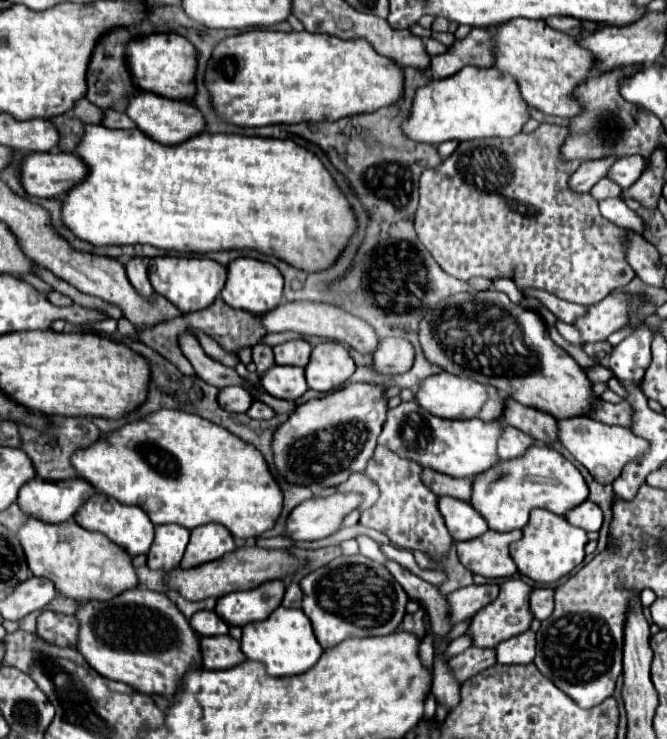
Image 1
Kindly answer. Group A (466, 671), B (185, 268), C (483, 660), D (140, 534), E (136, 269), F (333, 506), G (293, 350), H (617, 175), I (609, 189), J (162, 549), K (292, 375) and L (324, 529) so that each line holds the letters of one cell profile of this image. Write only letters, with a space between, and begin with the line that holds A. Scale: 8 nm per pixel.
A C
B
D
E
F L
G
H
I
J
K

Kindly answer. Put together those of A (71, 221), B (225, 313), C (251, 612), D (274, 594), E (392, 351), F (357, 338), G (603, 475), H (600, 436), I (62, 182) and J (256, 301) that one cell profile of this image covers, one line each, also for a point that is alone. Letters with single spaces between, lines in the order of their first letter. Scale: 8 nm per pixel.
A
B
C D
E
F
G H
I
J

